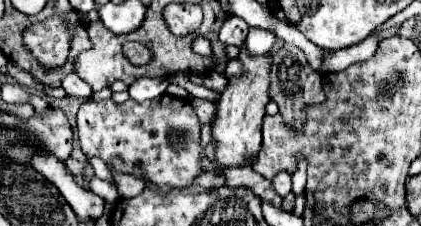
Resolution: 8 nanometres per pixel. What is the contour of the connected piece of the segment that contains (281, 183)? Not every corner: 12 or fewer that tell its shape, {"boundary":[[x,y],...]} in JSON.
{"boundary":[[280,171],[272,183],[276,193],[285,197],[291,192],[292,176]]}

